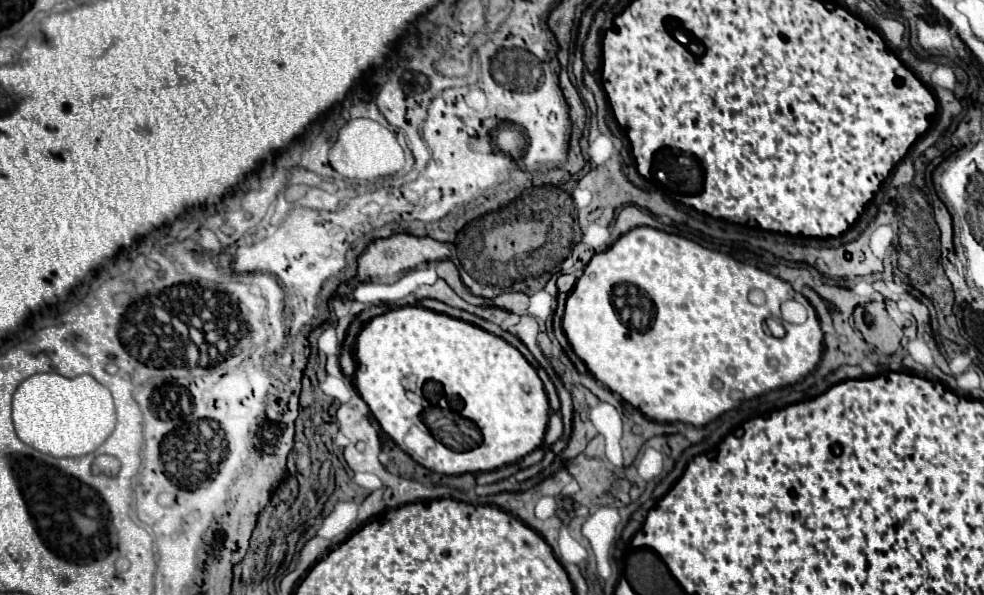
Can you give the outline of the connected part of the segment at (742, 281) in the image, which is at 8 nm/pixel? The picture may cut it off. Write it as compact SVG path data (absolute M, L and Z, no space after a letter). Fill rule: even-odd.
M640 226L636 230L630 230L628 234L624 234L614 246L610 246L606 252L596 254L582 278L576 282L572 294L566 300L566 312L564 312L564 320L562 320L562 328L574 348L574 352L586 362L588 370L592 372L592 376L602 382L604 386L608 386L612 392L620 394L626 402L630 402L634 408L638 408L644 416L648 416L650 420L656 422L684 422L684 424L692 424L692 426L706 426L708 422L712 422L714 418L718 418L720 414L736 408L740 402L762 396L766 392L778 390L778 388L786 388L792 386L796 382L800 382L802 378L806 378L808 374L814 372L814 368L818 366L820 358L822 358L822 330L820 330L820 322L816 316L816 310L812 308L812 304L798 292L792 290L792 286L768 272L762 272L754 266L748 266L744 262L736 262L734 258L722 254L722 252L714 252L708 248L702 248L700 244L676 236L676 234L666 234L660 232L656 228L648 228L648 226ZM752 290L762 290L764 294L764 304L756 306L750 302L750 292ZM786 300L796 300L800 304L806 306L808 310L808 320L804 324L790 324L788 322L788 332L784 338L774 338L770 334L764 332L764 320L768 316L780 316L780 304Z

